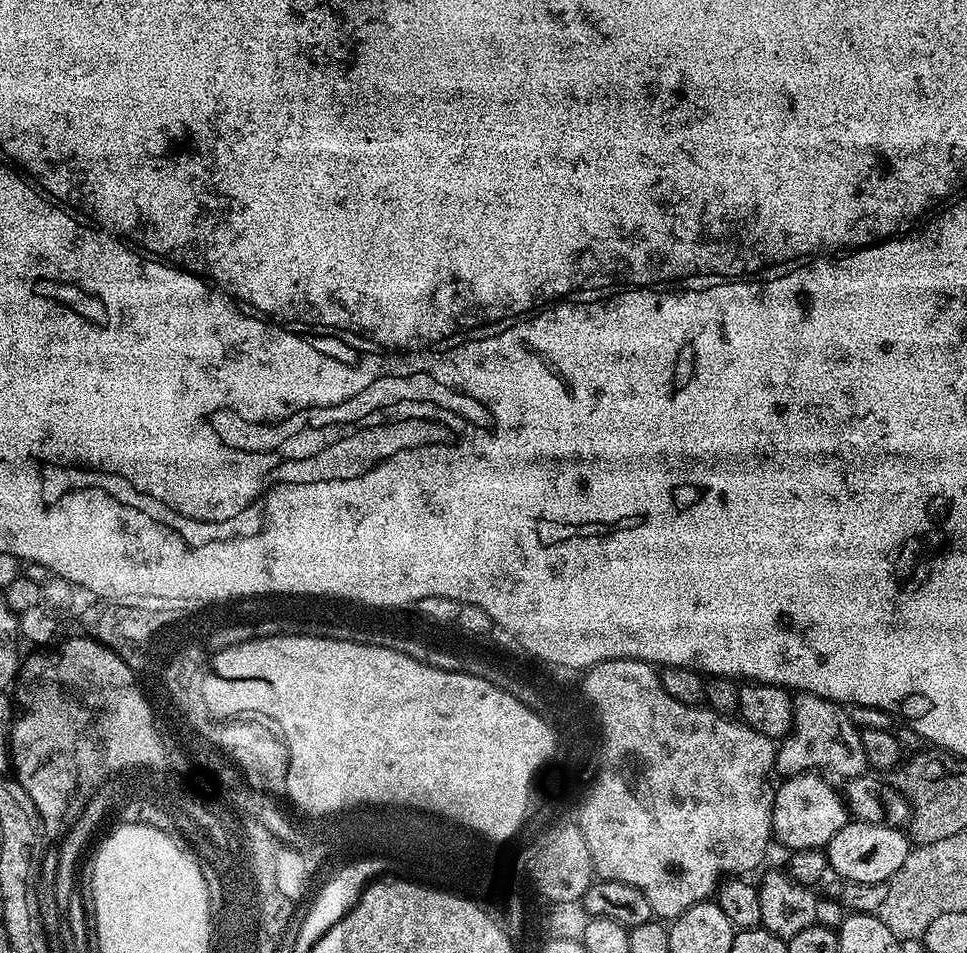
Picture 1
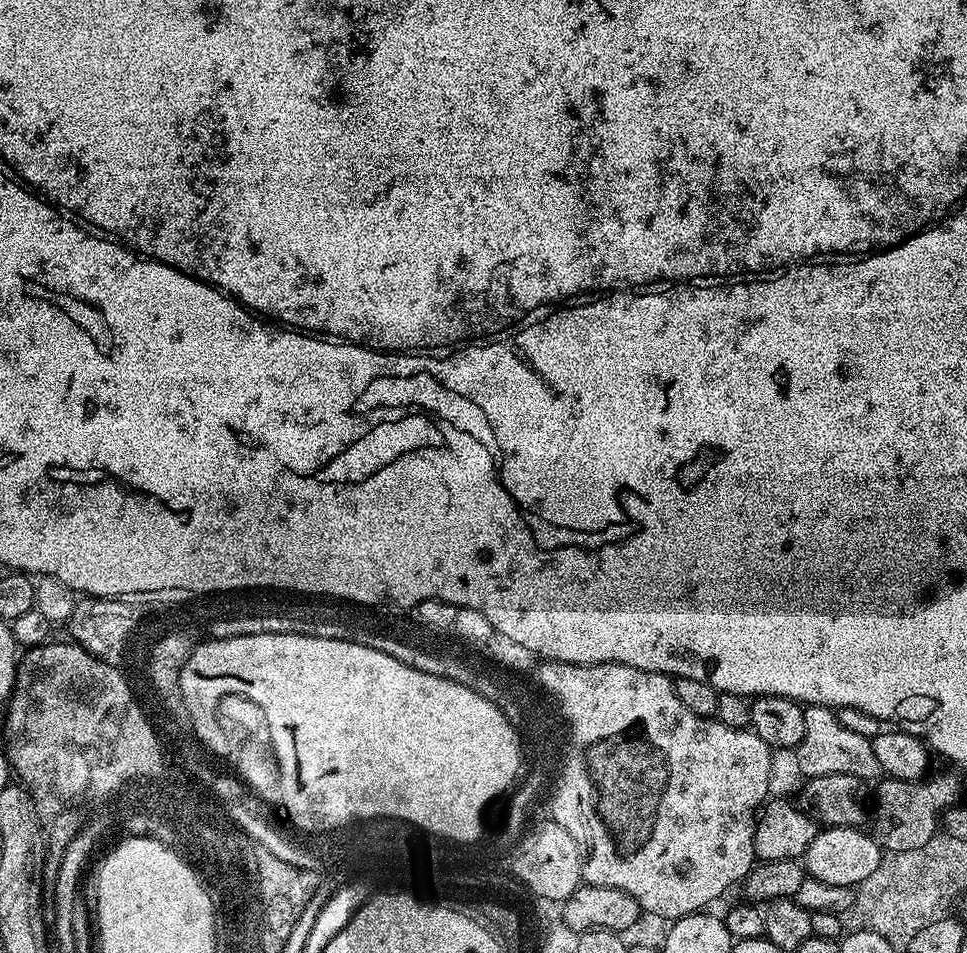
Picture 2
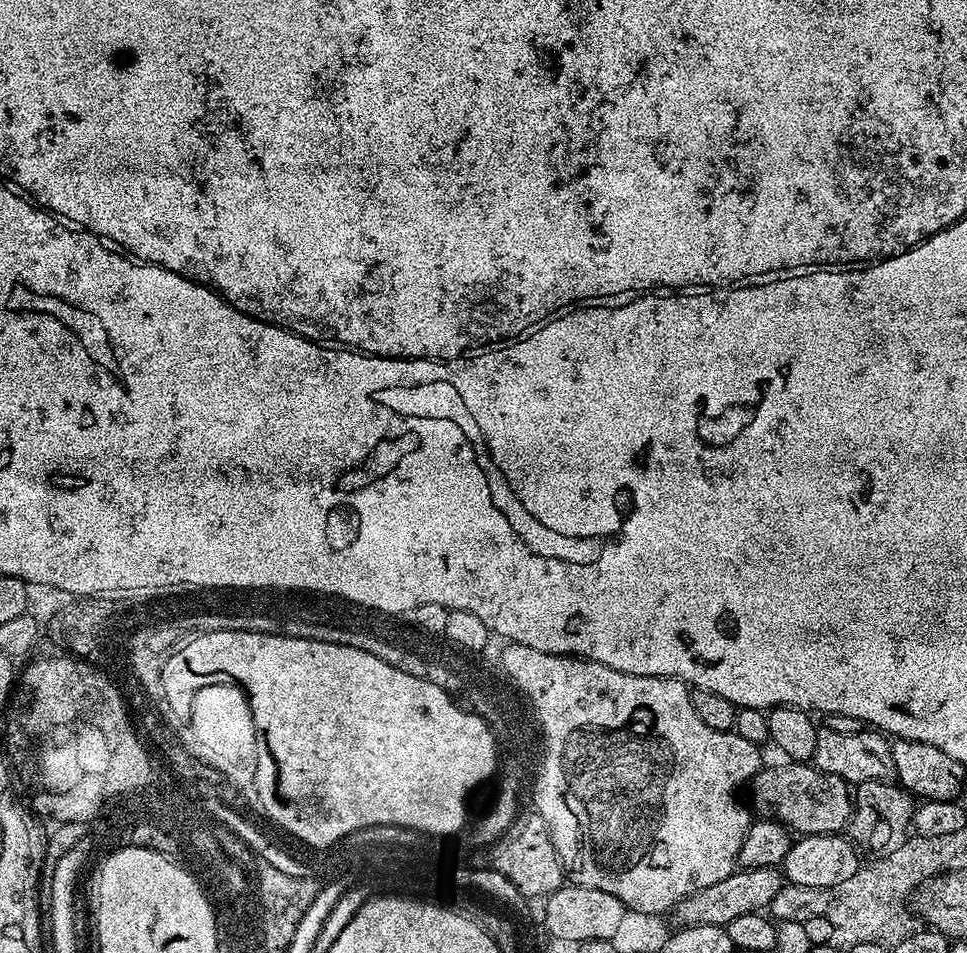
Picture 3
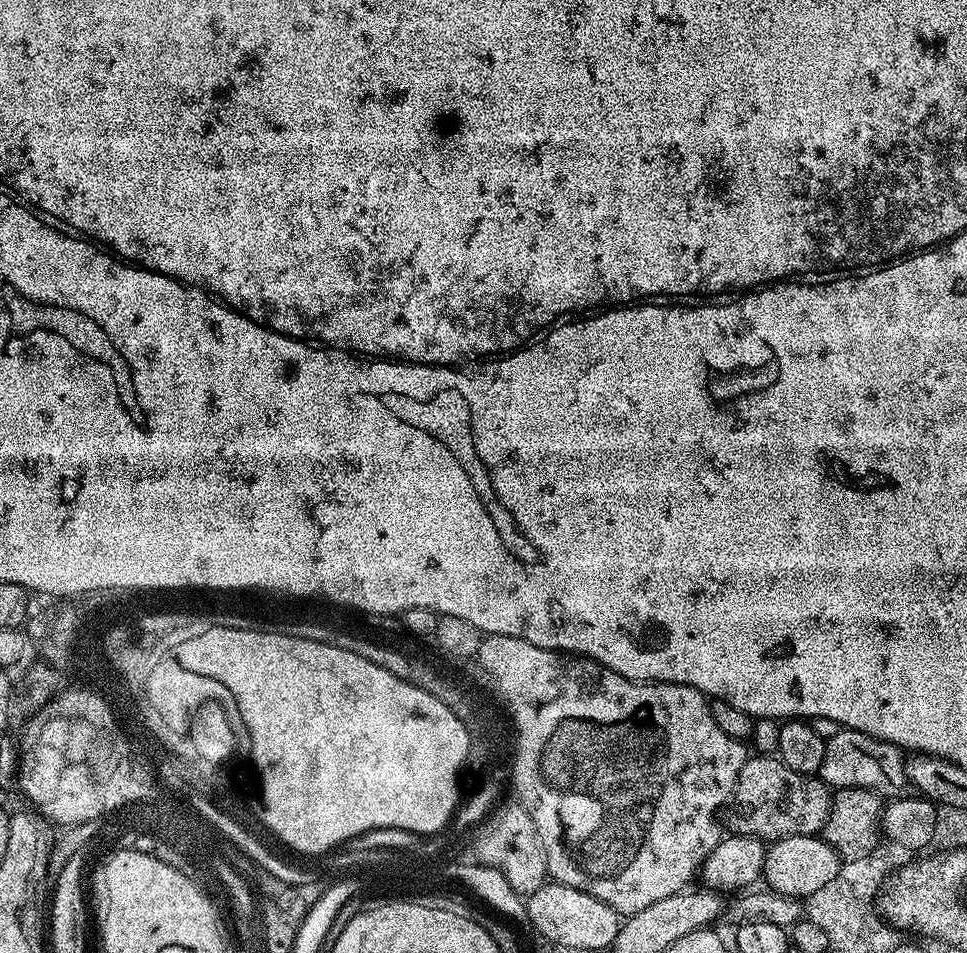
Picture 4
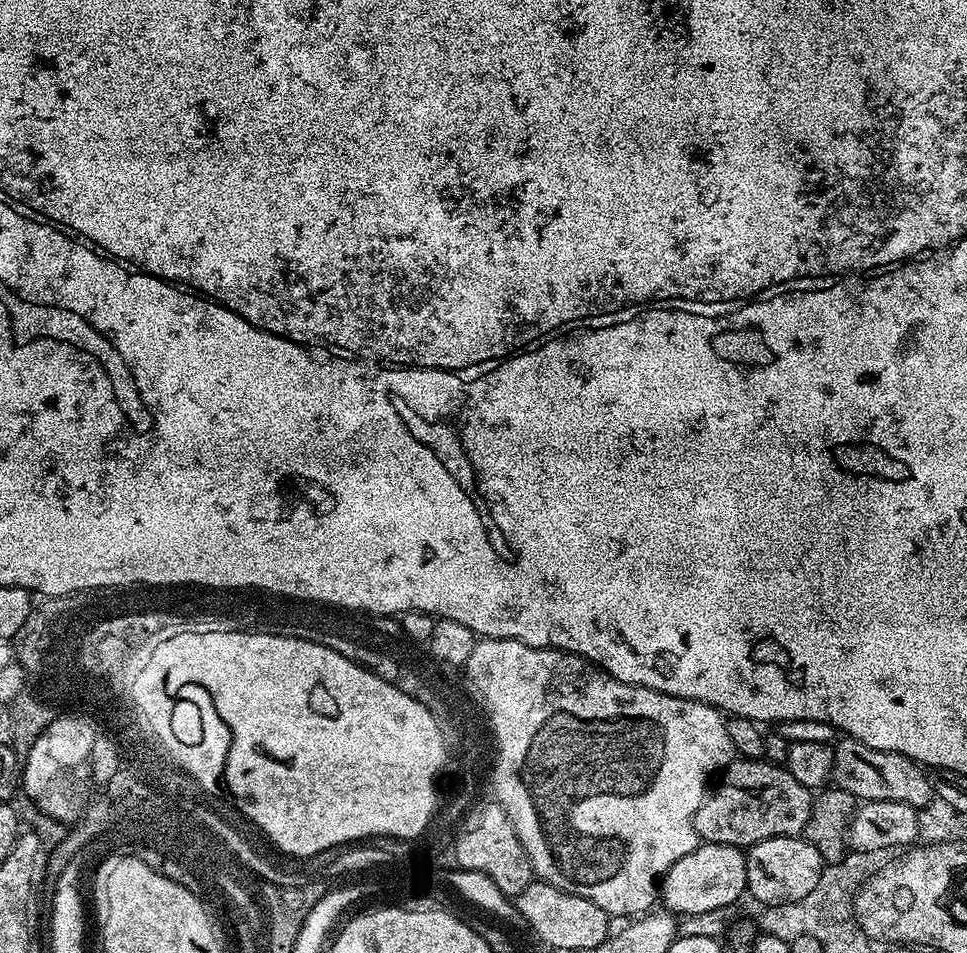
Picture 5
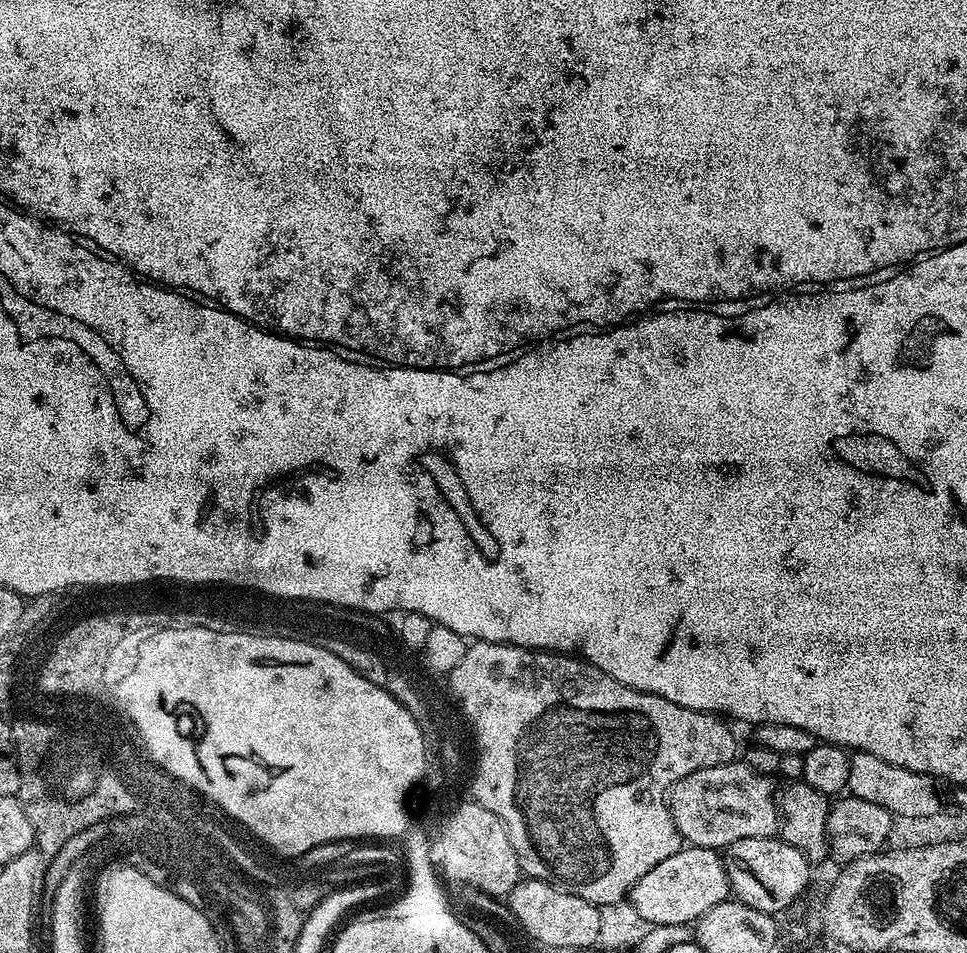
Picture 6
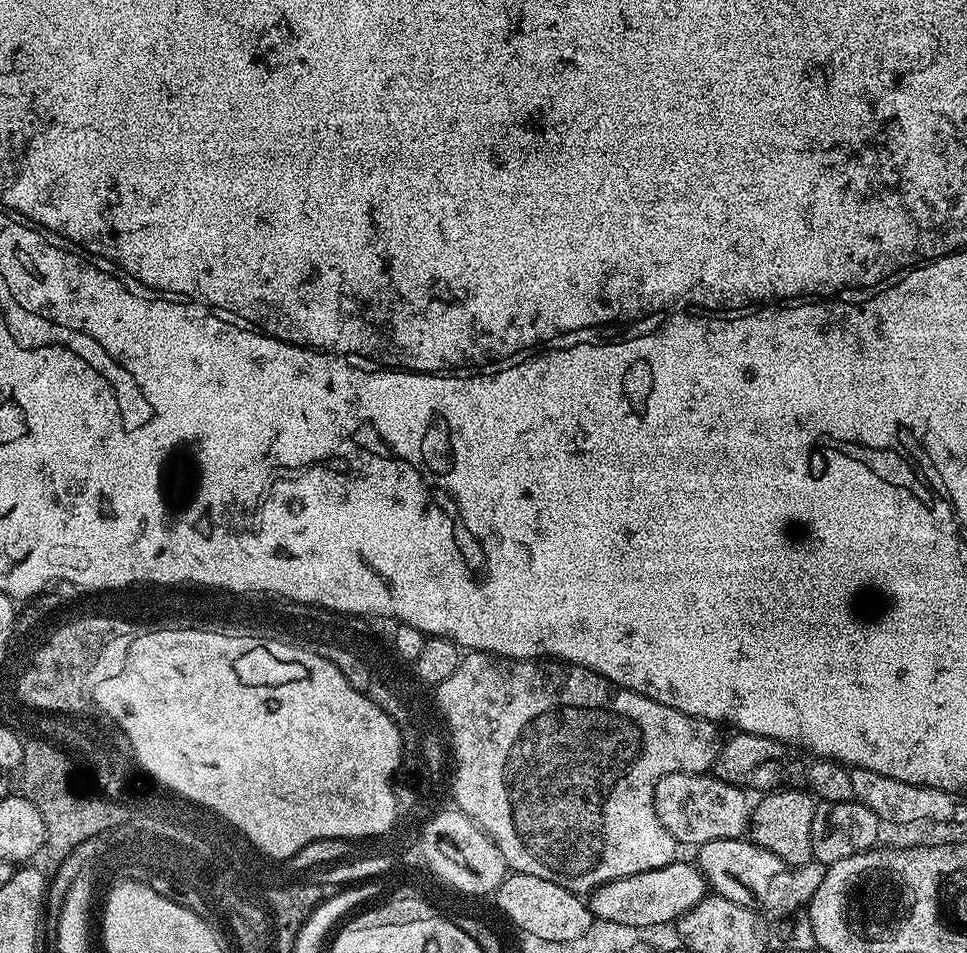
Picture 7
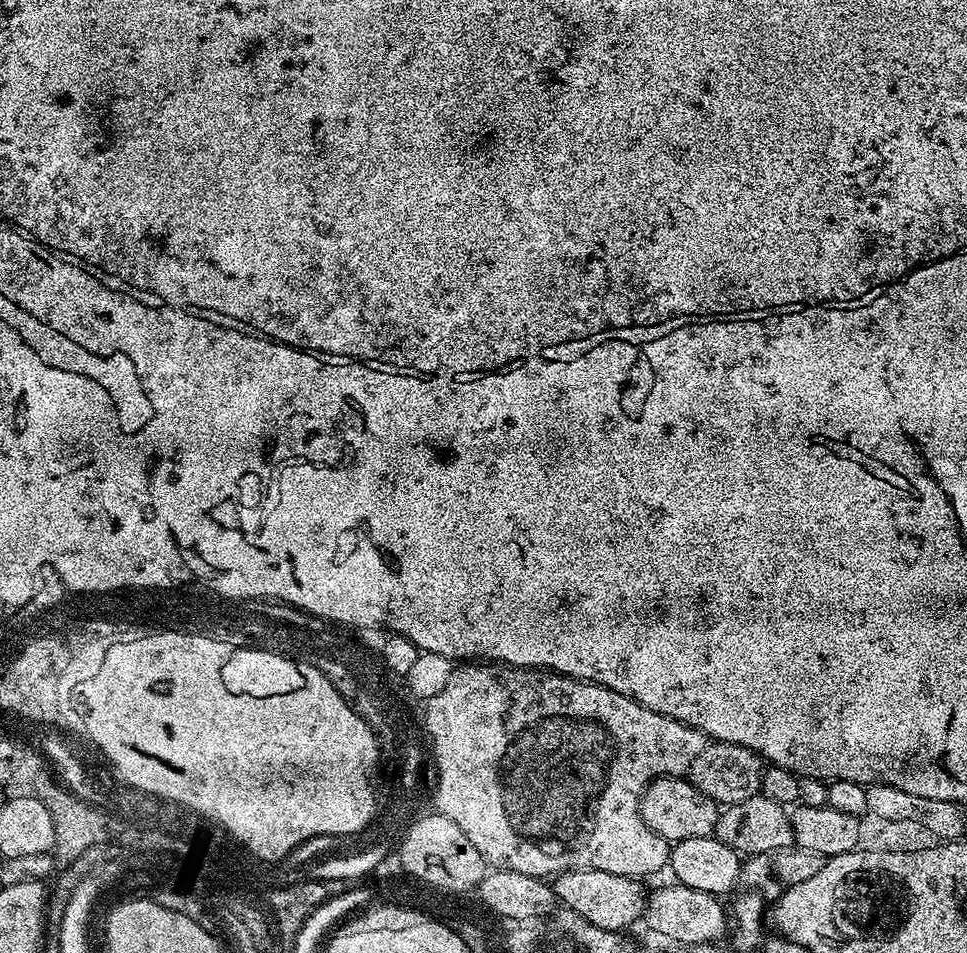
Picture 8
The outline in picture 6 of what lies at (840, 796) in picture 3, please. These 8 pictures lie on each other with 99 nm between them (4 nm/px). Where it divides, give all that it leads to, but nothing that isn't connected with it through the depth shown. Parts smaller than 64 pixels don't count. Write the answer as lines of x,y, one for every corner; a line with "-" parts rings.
743,762
719,764
718,766
710,766
702,770
694,770
694,774
686,774
686,778
682,778
677,784
672,785
666,796
668,809
674,818
674,826
678,830
681,841
683,841
685,845
694,848
714,848
723,850
730,847
734,842
742,842
742,838
766,838
767,836
776,836
780,830
780,809
778,807
778,792
775,787
772,789
772,783
773,781
769,779
769,777
758,774
754,770
750,770
750,766

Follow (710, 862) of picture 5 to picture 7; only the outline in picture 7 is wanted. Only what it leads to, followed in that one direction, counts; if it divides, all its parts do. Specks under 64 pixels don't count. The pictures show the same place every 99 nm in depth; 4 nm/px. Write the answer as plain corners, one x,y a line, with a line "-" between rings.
673,862
662,866
658,870
646,870
642,874
634,874
626,878
618,878
609,884
603,884
590,896
590,907
596,920
614,922
626,927
658,926
659,924
672,924
680,916
699,902
706,895
706,881
695,863
680,864

